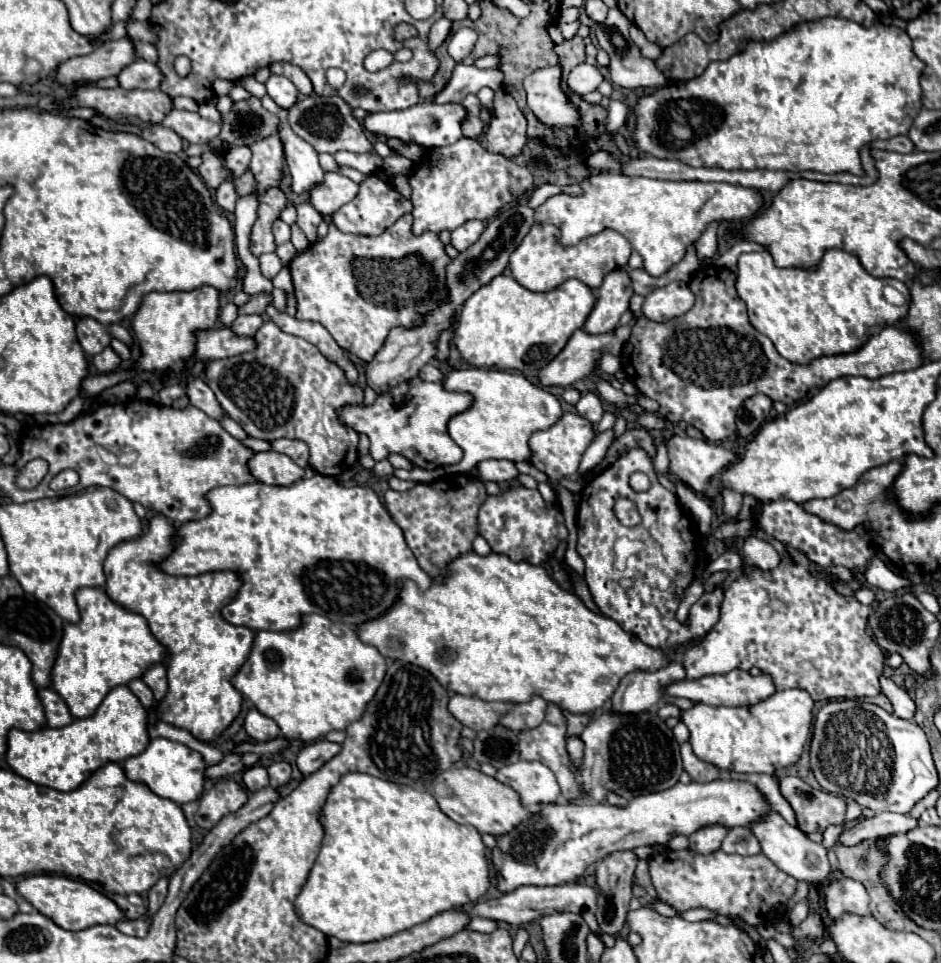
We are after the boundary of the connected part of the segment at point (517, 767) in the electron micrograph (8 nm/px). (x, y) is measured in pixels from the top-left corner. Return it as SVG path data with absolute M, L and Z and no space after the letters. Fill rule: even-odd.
M518 761L498 769L496 779L520 793L526 807L540 807L560 801L560 785L554 773L540 761Z

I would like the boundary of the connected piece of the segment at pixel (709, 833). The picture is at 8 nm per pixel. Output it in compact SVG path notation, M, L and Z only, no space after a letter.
M712 825L712 827L700 829L690 835L690 849L700 855L710 855L720 849L720 843L726 837L726 833L728 833L728 829L722 825Z

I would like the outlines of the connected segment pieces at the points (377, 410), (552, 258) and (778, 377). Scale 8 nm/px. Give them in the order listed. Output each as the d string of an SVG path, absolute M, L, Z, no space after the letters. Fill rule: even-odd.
M420 377L398 383L378 393L372 405L344 405L338 409L338 419L342 425L354 429L356 433L368 435L370 455L374 461L386 459L390 453L398 453L422 469L436 469L442 465L452 465L462 459L462 449L448 435L448 421L466 411L472 405L470 393L446 391L442 383L428 383Z
M534 223L528 235L518 245L518 249L510 255L512 277L522 287L530 291L552 291L564 281L576 277L588 287L598 289L602 285L604 275L614 271L616 267L624 267L632 253L628 239L614 229L604 229L602 233L588 237L588 241L582 241L580 245L572 245L572 247L560 245L558 237L560 237L558 227L550 223Z
M700 267L700 273L694 273L692 281L688 283L690 289L696 295L694 307L676 317L670 319L668 323L656 323L646 317L638 317L632 335L624 345L624 353L620 357L622 361L622 371L626 373L626 379L632 381L638 391L660 405L660 415L672 423L686 421L700 429L710 441L722 441L734 433L734 417L736 409L746 401L748 397L756 393L768 395L772 401L782 401L788 407L800 403L802 399L808 397L812 389L822 389L834 379L848 377L848 375L862 375L868 379L876 379L882 375L890 375L896 371L910 371L916 369L924 363L924 353L916 337L900 327L886 327L880 335L874 335L866 345L862 345L856 353L848 355L832 355L832 357L822 357L810 365L794 365L786 361L772 345L772 341L758 333L746 313L746 303L738 297L736 293L736 273L728 267Z

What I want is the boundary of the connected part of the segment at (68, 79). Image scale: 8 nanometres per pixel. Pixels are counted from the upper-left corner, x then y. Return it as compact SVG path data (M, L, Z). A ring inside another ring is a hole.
M122 37L118 41L106 41L90 55L64 61L56 71L56 81L62 85L94 83L98 79L118 75L124 67L136 61L136 57L138 55L134 51L134 43L128 37Z

